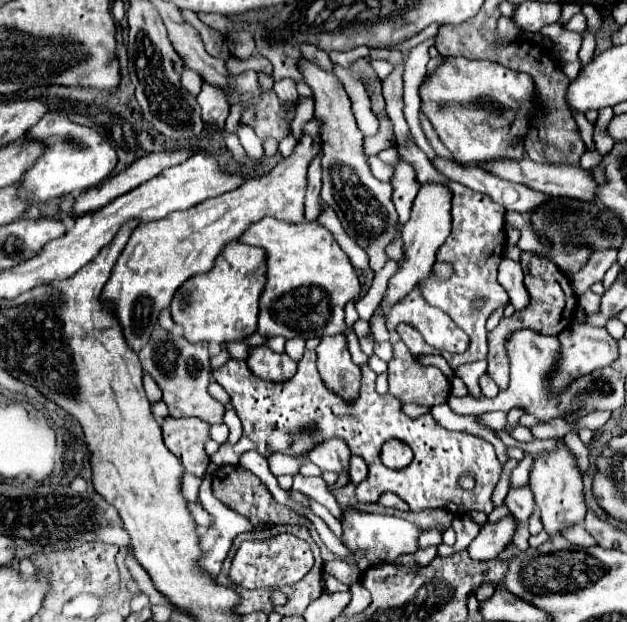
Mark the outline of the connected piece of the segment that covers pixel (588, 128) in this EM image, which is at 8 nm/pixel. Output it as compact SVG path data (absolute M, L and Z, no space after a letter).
M570 109L574 120L577 123L581 138L585 144L587 150L595 150L595 144L593 141L594 125L590 123L584 113Z

